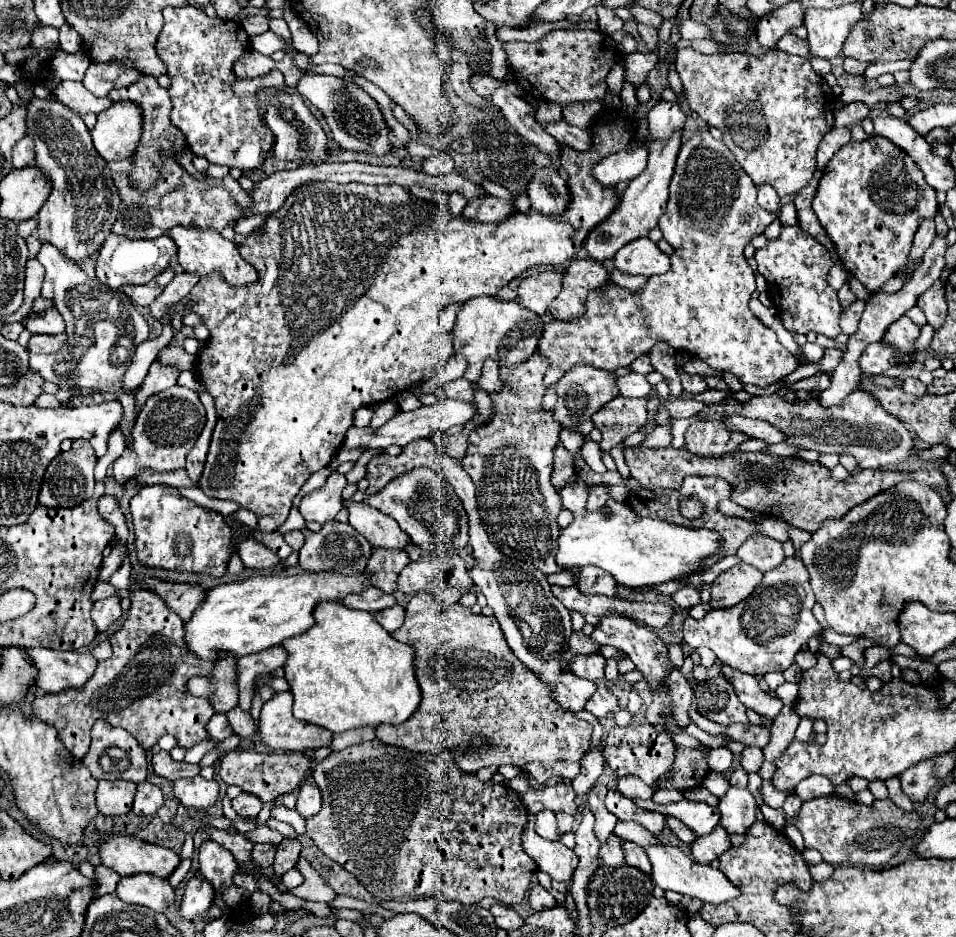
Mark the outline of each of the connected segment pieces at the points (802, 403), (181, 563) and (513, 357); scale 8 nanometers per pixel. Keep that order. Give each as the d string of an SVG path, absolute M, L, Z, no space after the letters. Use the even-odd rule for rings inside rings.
M861 390L851 392L847 398L841 400L841 404L827 410L821 406L819 396L799 396L793 402L787 402L783 396L777 394L753 396L749 402L745 402L741 414L771 422L787 434L787 444L797 444L805 450L819 450L821 454L849 452L855 456L859 468L887 470L917 454L909 430L897 418L887 414L873 396ZM871 428L875 428L875 432L871 432Z
M167 484L143 486L131 498L131 516L135 526L135 548L145 566L203 572L223 576L231 556L231 528L225 518L209 508L195 504Z
M477 296L463 304L455 320L455 352L465 354L469 362L469 370L465 374L467 380L477 382L481 376L481 366L485 358L493 358L499 366L523 364L537 352L539 336L543 334L543 318L535 316L535 312L527 312L519 302L503 302L495 296Z

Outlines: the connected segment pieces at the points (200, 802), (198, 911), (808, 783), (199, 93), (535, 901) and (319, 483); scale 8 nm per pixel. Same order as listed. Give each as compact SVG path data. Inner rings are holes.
M203 776L179 778L173 782L173 792L183 806L209 808L219 798L219 784L215 780L205 780Z
M193 876L185 886L179 914L189 920L193 920L195 916L203 916L211 908L213 898L215 898L215 890L211 888L211 884L201 876Z
M809 776L795 788L795 794L801 796L801 800L813 800L825 794L833 794L833 790L835 786L825 776Z
M199 6L165 8L163 18L165 26L155 50L171 78L171 122L187 134L189 148L195 156L243 172L261 168L263 160L273 150L275 134L263 120L259 100L243 98L233 92L233 82L239 80L233 72L233 64L249 50L243 26L219 16L211 18Z
M541 884L539 886L535 886L533 890L531 890L531 896L529 896L529 902L531 902L531 908L533 910L545 910L545 908L551 908L551 906L555 906L555 898L551 896L551 892L549 890L545 890Z
M323 468L323 470L319 470L319 472L315 472L315 474L311 474L309 476L309 480L303 484L303 488L299 490L299 493L293 500L293 506L298 507L303 496L309 494L309 492L313 492L313 490L319 490L319 488L323 488L323 484L327 482L327 476L331 474L333 470L331 468Z

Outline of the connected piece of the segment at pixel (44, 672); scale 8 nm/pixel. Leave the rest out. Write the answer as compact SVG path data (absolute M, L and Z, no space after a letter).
M23 648L23 652L37 670L35 688L47 694L83 686L97 668L91 652L57 652L51 648Z

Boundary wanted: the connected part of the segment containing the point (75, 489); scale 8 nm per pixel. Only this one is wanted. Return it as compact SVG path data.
M73 440L73 446L69 452L61 452L47 468L43 484L41 484L41 492L39 492L39 504L43 506L51 506L51 508L71 508L81 504L83 500L93 496L93 486L95 486L95 478L93 478L93 470L95 470L97 458L95 452L91 448L91 444L87 444L87 440Z

